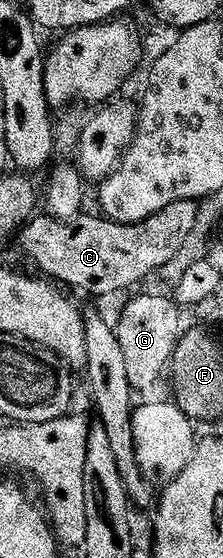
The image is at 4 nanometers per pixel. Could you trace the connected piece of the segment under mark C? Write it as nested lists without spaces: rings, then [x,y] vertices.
[[[183,200],[166,206],[166,210],[158,210],[150,218],[137,224],[115,224],[103,215],[88,216],[81,214],[74,220],[55,220],[47,214],[37,214],[20,229],[20,252],[49,281],[57,285],[69,284],[80,292],[89,292],[92,296],[112,296],[115,292],[124,292],[135,284],[143,282],[147,276],[159,273],[167,266],[191,236],[195,226],[197,201]]]

